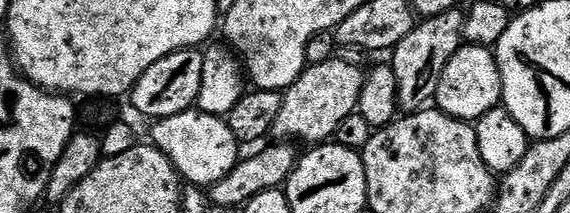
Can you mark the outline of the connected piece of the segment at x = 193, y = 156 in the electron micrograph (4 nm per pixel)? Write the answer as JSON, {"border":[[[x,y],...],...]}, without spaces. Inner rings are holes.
{"border":[[[198,107],[184,109],[170,117],[159,117],[152,122],[152,144],[156,145],[193,187],[211,187],[237,166],[239,142],[231,135],[231,127],[224,116],[207,114]]]}

